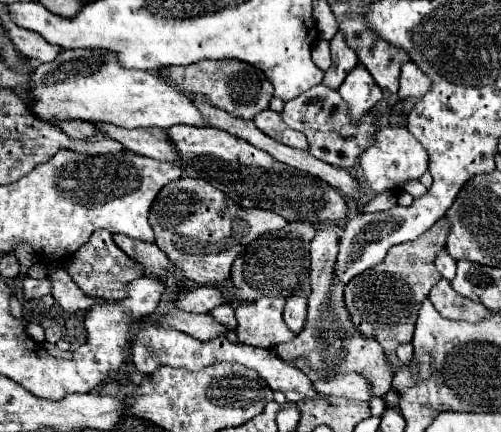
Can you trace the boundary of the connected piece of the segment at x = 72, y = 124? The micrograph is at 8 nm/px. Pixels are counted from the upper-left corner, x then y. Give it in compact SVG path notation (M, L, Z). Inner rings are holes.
M67 121L67 123L61 123L59 127L73 139L87 139L101 133L101 129L95 127L93 123L81 123L81 121Z

